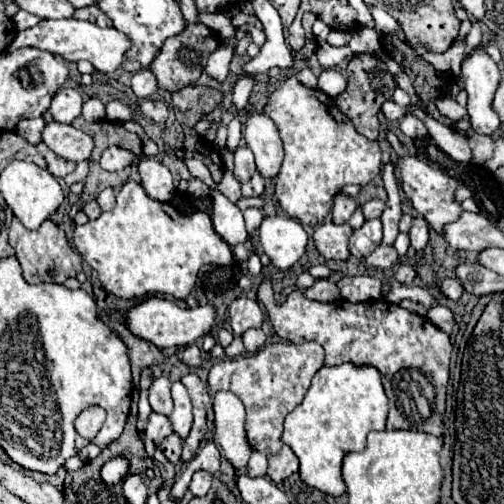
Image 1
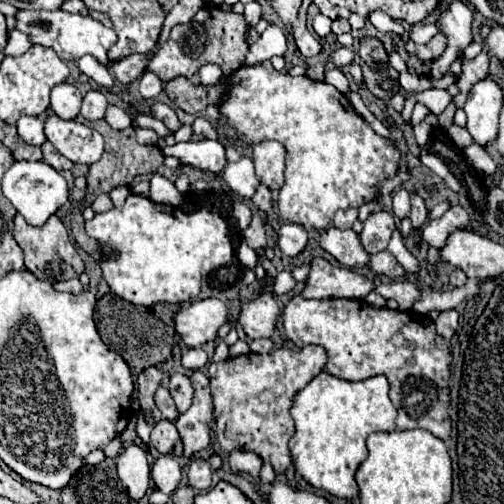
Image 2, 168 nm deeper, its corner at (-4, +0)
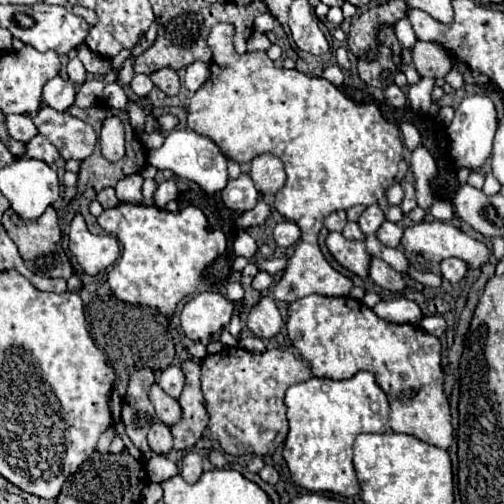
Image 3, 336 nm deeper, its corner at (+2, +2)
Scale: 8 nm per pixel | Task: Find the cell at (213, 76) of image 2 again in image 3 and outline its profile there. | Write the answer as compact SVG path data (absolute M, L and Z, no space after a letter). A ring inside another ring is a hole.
M193 63L187 67L187 73L185 73L185 79L183 79L183 85L189 89L189 91L197 91L209 77L209 65L207 63Z

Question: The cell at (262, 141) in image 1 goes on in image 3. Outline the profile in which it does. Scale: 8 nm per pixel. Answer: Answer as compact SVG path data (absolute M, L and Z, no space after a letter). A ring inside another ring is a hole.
M259 155L251 161L251 179L261 195L275 195L285 185L283 163L275 155Z

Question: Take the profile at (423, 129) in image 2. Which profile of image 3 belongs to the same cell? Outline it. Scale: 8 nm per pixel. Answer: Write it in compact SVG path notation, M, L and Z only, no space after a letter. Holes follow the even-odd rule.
M417 147L411 155L411 171L415 175L415 191L417 191L417 205L431 205L433 195L429 189L431 177L437 173L435 159L425 147Z

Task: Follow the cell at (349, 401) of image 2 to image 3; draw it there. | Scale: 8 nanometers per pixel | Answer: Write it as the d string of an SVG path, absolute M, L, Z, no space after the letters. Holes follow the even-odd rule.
M359 371L351 379L333 381L311 377L287 389L285 395L289 433L283 457L291 479L307 491L333 493L341 497L357 495L359 483L353 469L353 443L361 433L385 433L389 401L377 385L373 373Z

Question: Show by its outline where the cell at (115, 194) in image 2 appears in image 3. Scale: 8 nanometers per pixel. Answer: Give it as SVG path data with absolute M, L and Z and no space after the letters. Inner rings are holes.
M139 173L121 179L115 187L119 201L121 203L141 203L141 185L143 185L143 177Z

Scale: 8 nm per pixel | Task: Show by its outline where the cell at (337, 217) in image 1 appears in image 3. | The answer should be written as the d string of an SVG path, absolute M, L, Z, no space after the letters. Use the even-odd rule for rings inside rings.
M335 211L335 213L331 213L331 215L325 219L325 227L327 227L329 231L343 231L345 225L347 225L345 211Z

